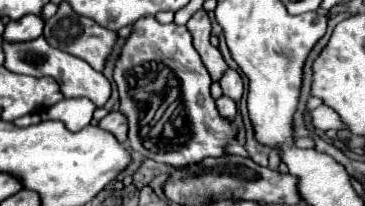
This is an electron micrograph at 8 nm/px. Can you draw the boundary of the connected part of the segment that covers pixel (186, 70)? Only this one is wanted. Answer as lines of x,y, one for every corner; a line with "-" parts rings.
154,17
138,19
116,59
114,81
120,93
120,111
128,117
130,149
148,159
184,169
206,157
226,155
226,147
238,135
232,121
226,121
216,109
210,95
212,79
186,27
162,25

